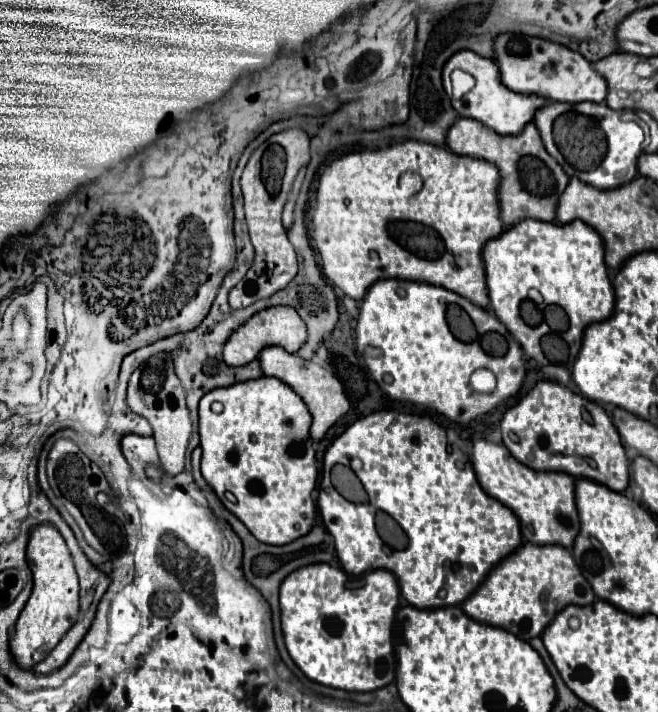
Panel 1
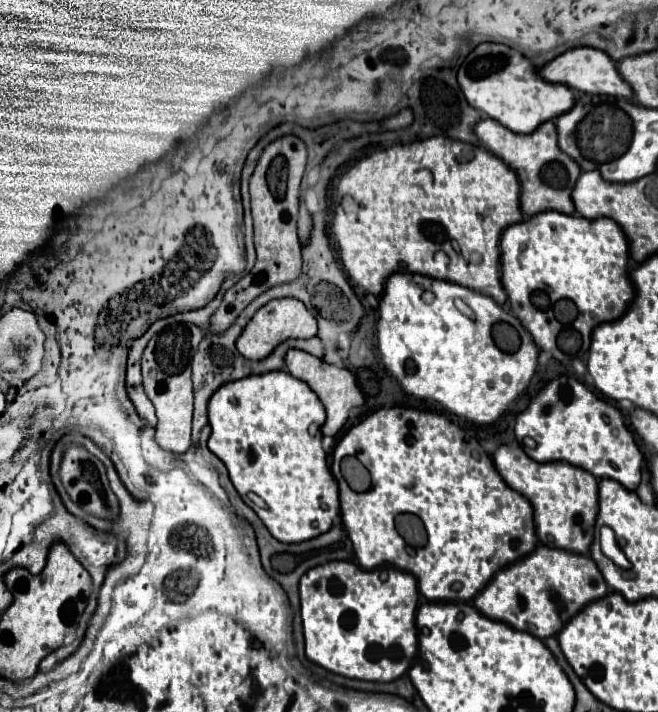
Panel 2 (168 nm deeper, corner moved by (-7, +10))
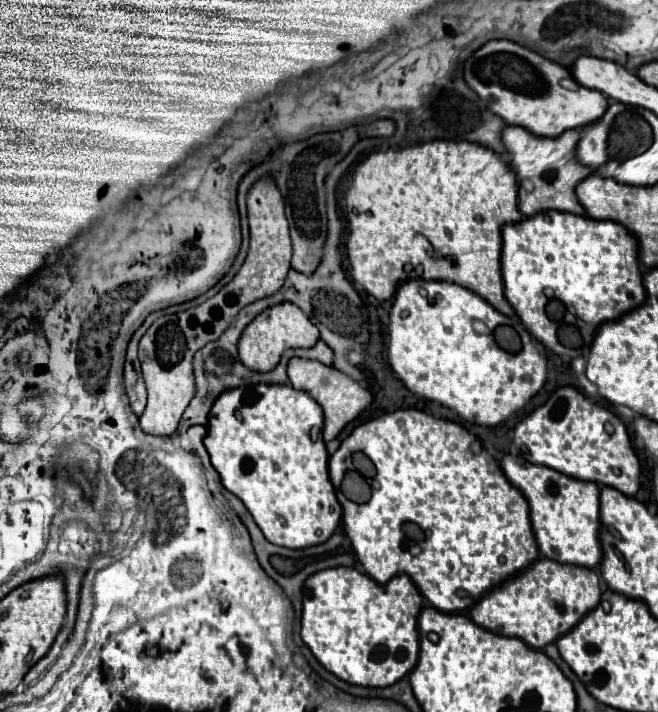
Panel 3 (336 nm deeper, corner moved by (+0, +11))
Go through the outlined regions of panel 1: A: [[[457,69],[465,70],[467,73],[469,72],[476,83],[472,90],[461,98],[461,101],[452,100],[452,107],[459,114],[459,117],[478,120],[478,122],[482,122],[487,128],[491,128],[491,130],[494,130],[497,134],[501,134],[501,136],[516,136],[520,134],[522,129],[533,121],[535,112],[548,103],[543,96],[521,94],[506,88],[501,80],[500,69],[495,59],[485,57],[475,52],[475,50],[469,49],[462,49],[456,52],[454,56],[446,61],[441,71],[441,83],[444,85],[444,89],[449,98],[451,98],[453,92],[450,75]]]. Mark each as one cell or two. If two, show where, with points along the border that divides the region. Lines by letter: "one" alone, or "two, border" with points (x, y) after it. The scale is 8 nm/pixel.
A: one

